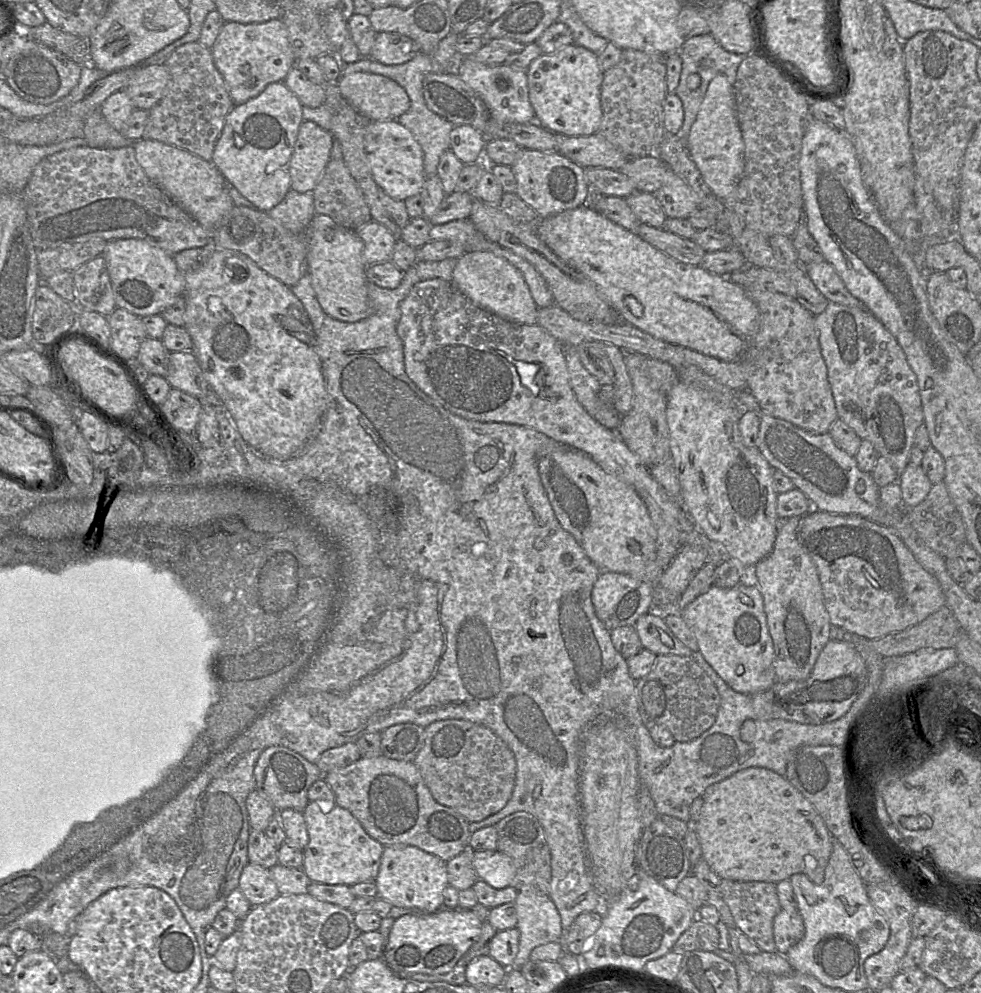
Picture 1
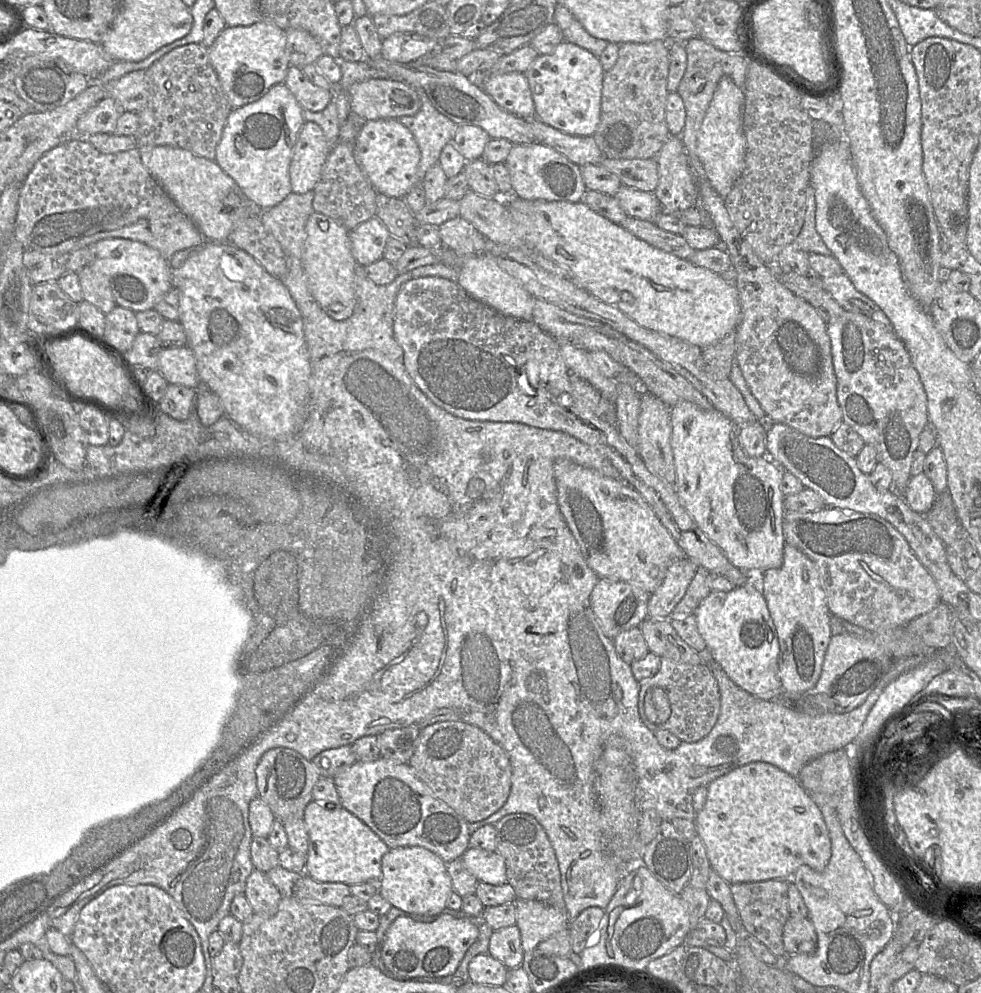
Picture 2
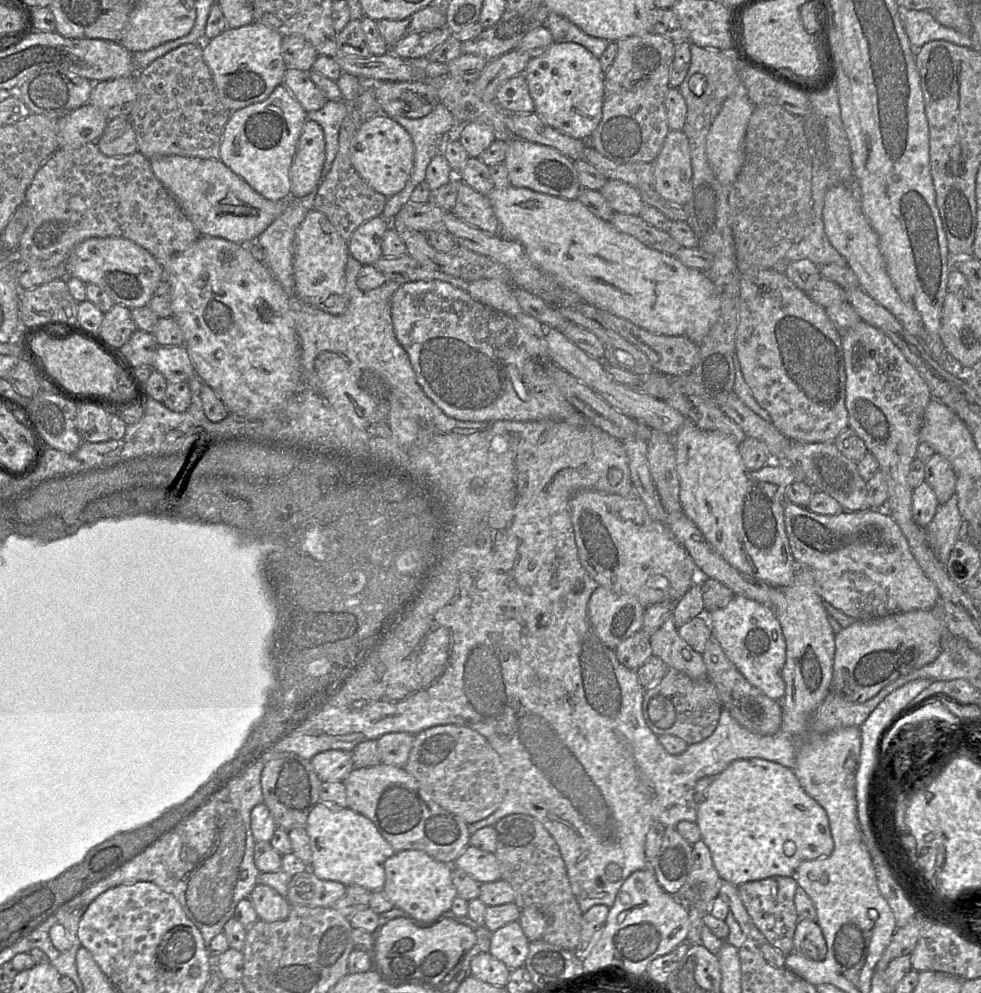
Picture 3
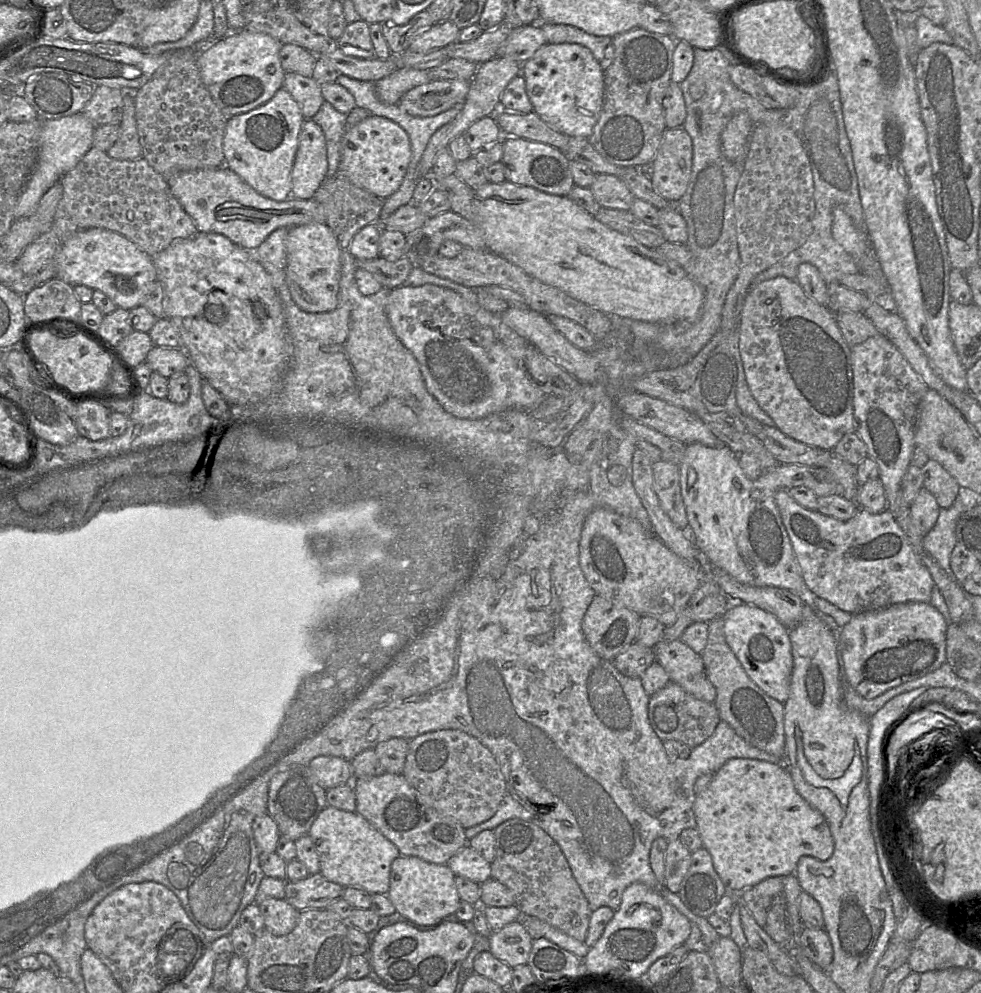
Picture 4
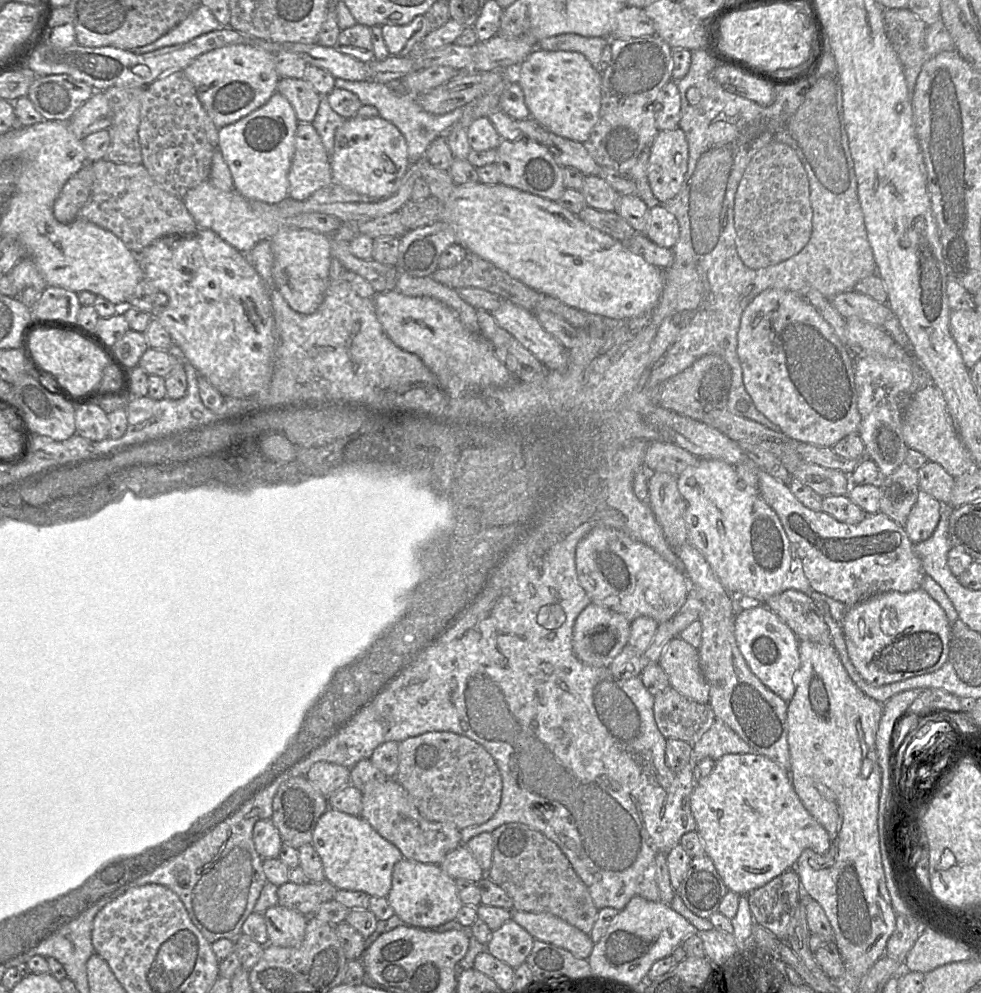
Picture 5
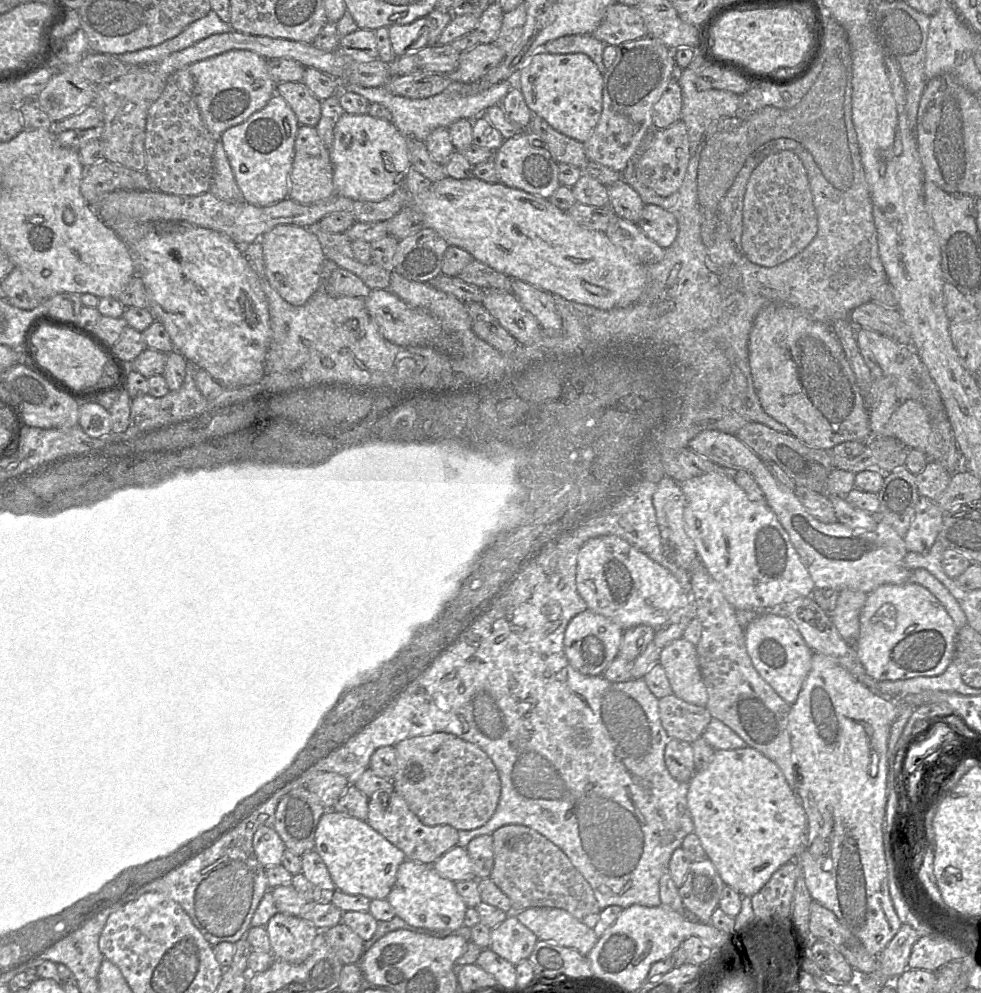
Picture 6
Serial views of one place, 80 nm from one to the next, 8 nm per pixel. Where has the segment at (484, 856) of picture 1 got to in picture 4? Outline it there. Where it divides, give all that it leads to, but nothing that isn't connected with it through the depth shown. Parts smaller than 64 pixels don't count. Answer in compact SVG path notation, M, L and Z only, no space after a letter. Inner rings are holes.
M468 843L447 862L455 876L466 877L478 884L491 878L491 863Z

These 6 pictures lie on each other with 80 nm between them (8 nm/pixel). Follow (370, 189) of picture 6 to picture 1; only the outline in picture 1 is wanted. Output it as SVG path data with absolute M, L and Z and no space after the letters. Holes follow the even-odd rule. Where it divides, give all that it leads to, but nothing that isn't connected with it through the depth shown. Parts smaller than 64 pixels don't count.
M375 120L368 125L364 146L376 183L392 198L405 200L420 194L426 174L424 152L412 132L398 120Z

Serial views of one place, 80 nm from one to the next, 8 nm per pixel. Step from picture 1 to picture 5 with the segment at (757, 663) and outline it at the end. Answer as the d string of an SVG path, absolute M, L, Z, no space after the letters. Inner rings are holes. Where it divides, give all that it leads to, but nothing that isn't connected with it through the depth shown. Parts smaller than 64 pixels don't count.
M764 605L744 609L735 617L738 648L752 673L787 704L793 699L793 676L800 667L799 639L780 618Z

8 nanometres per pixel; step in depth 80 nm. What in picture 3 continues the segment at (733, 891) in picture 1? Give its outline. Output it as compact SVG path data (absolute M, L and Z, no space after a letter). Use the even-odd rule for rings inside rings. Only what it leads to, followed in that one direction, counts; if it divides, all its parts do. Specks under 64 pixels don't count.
M772 876L738 886L740 898L754 924L783 955L788 955L793 950L793 937L799 921L794 903L797 887L798 883L792 876Z

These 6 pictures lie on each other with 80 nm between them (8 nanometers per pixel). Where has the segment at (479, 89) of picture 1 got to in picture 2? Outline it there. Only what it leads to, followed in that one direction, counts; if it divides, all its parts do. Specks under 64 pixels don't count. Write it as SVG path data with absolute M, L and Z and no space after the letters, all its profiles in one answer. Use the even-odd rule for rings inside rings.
M489 73L481 87L505 111L525 119L535 117L534 102L524 73Z

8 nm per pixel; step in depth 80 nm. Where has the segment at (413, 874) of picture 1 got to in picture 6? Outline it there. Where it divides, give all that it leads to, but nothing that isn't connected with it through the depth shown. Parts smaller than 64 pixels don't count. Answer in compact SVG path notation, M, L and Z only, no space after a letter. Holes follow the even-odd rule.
M407 859L399 865L395 884L386 899L395 915L407 924L434 931L458 929L463 925L467 909L455 888L455 882L441 877L433 864Z

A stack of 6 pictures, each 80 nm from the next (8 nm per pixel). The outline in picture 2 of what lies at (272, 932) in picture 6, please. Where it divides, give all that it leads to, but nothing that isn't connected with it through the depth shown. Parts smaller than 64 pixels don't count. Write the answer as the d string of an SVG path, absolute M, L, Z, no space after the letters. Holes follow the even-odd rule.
M254 868L246 880L243 892L254 913L273 916L278 911L282 896L267 874Z

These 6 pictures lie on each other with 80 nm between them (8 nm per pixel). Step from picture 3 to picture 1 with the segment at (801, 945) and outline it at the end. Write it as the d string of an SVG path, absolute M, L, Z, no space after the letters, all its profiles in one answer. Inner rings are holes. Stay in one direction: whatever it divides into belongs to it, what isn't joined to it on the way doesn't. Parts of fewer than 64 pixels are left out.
M782 908L775 916L773 936L777 953L786 955L789 948L797 944L804 934L805 925L797 908Z

